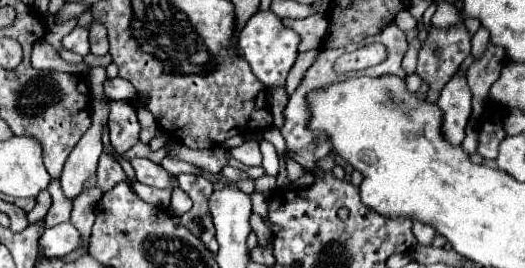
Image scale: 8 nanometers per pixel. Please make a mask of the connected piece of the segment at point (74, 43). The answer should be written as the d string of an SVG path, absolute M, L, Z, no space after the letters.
M75 28L71 34L67 34L63 38L63 48L65 50L71 50L75 54L81 54L81 56L87 56L89 54L89 30L87 28Z

